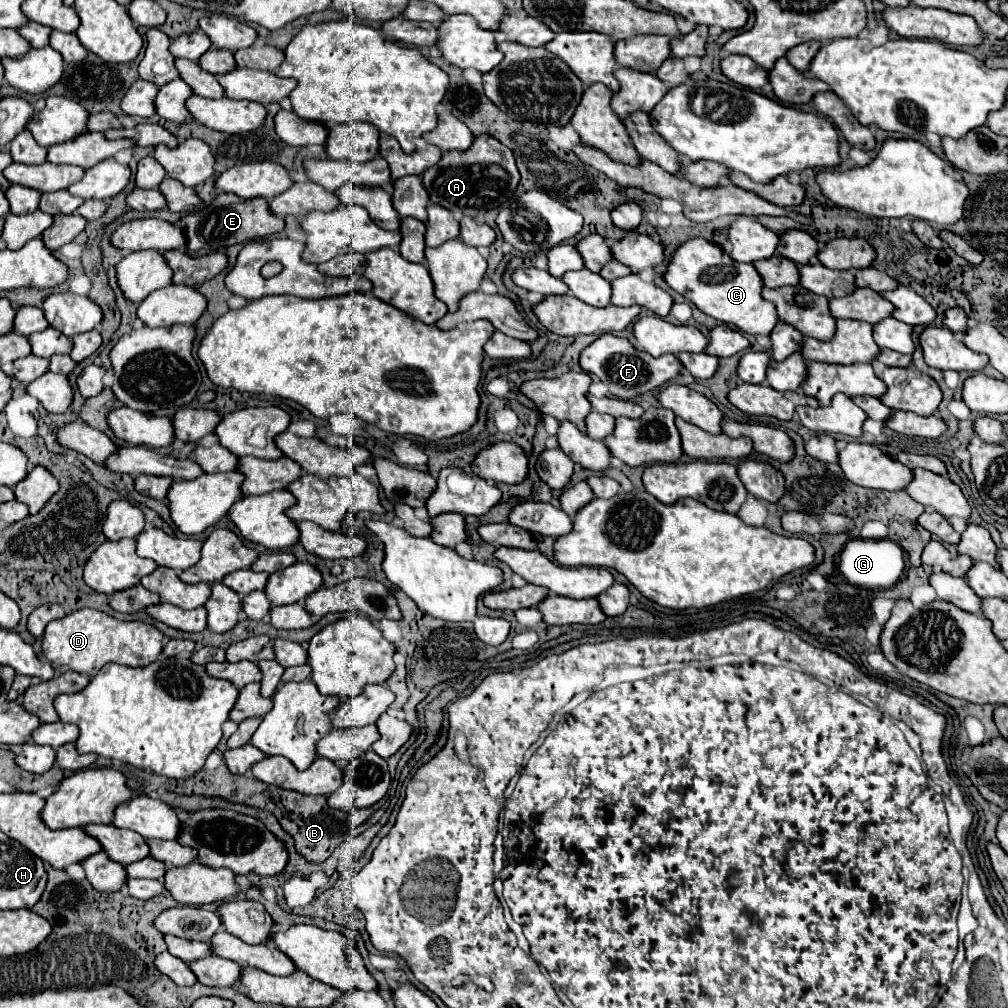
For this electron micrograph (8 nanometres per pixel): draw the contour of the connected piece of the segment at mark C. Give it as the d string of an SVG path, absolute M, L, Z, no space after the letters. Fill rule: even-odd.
M694 237L684 241L674 253L664 271L664 281L670 289L692 301L702 313L732 325L750 335L768 335L778 323L776 307L762 299L762 279L750 263L736 263L728 259L718 245Z

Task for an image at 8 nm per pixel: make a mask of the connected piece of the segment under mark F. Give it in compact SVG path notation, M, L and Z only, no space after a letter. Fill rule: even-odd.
M612 333L600 335L592 345L588 345L582 353L580 353L580 367L586 373L596 375L602 383L606 383L608 391L614 397L620 399L634 399L642 393L650 393L658 387L662 387L666 381L674 379L680 373L680 359L676 355L660 355L660 357L652 357L652 355L644 355L640 351L636 351L632 347L632 343L624 337L616 337Z

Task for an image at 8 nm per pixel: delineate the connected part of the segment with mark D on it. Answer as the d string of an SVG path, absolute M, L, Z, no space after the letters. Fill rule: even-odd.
M80 609L64 619L52 621L44 631L42 651L44 657L58 665L60 669L70 669L76 673L84 673L88 677L96 675L106 663L120 663L128 667L146 667L154 663L162 651L164 635L142 621L120 623L114 617L96 611L96 609Z

